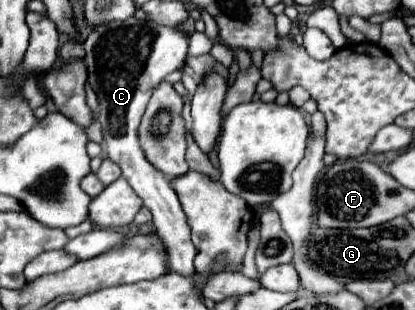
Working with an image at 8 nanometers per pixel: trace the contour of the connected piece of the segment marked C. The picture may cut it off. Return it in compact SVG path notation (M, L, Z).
M128 18L120 22L106 22L104 26L92 30L84 42L88 82L94 88L100 102L98 122L102 126L106 154L112 162L120 166L122 176L142 198L144 206L150 208L154 216L152 224L166 246L170 268L188 278L196 274L196 248L192 246L184 212L180 210L180 202L176 198L176 192L172 190L168 176L164 176L144 156L144 150L138 140L138 124L156 84L164 80L170 72L184 66L190 36L192 34L184 32L182 28L170 28L154 22Z

